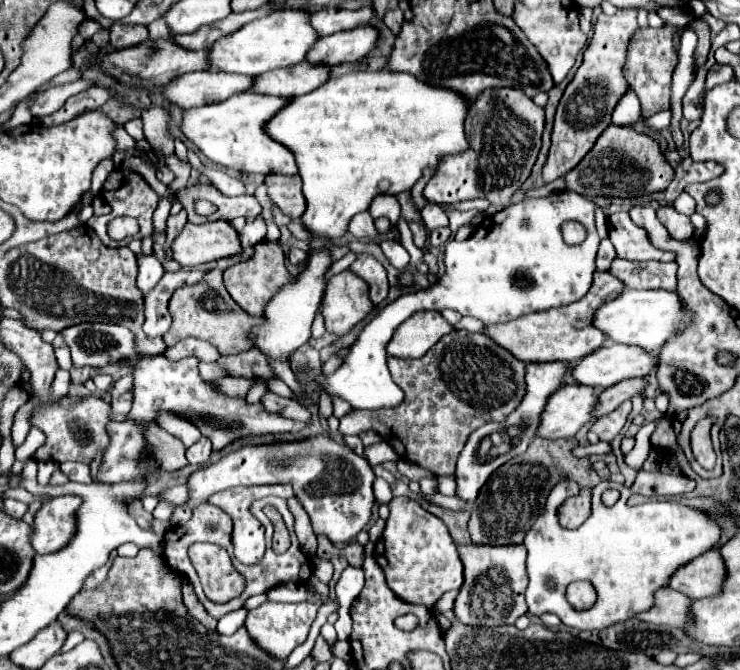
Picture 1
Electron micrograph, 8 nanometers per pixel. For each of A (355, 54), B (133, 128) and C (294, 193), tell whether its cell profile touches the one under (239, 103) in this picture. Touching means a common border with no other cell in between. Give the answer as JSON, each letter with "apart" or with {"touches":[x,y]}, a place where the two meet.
{"A":"apart","B":"apart","C":{"touches":[282,174]}}

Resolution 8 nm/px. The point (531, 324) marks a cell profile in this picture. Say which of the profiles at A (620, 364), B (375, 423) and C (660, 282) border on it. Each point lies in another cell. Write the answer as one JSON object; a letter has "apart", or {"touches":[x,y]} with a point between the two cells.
{"A":{"touches":[588,354]},"B":{"touches":[503,348]},"C":{"touches":[616,278]}}

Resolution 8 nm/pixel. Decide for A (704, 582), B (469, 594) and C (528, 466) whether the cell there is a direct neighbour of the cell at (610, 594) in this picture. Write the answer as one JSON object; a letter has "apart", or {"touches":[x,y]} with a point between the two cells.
{"A":{"touches":[687,562]},"B":{"touches":[527,578]},"C":{"touches":[544,503]}}

